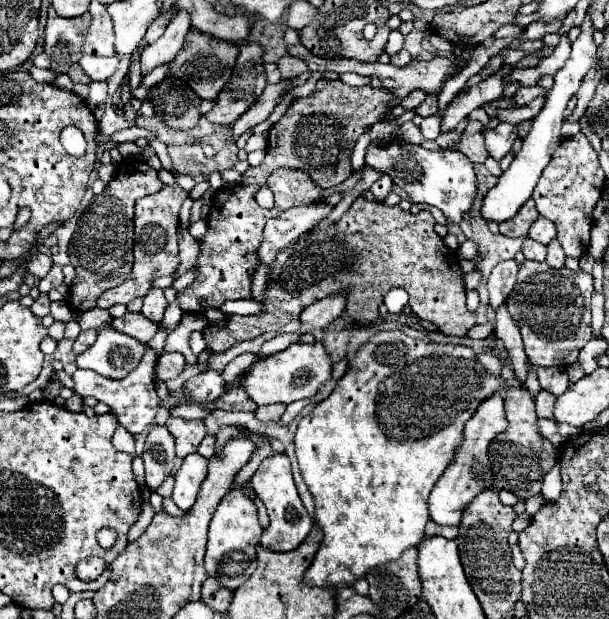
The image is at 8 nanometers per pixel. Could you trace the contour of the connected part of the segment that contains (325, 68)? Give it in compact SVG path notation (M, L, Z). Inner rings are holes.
M303 44L287 46L287 52L289 52L291 56L295 56L295 58L305 60L305 64L309 66L311 72L337 72L337 74L343 74L343 72L355 72L355 74L377 76L377 78L383 82L385 90L391 92L391 94L395 96L395 98L389 102L389 108L387 108L387 110L383 112L383 116L381 116L383 122L391 122L391 124L397 124L397 118L391 118L391 110L393 110L397 104L401 104L401 100L403 100L409 92L413 92L415 88L421 88L421 90L425 90L427 94L429 94L429 92L439 92L441 86L443 86L445 80L447 80L447 74L453 74L453 72L455 72L455 68L453 68L453 60L447 60L447 58L433 58L433 60L429 60L429 62L411 60L405 68L397 68L397 66L381 64L381 62L371 62L371 64L367 64L367 62L357 62L357 60L325 60L325 58L319 58L319 56L315 56L313 52L309 52Z

